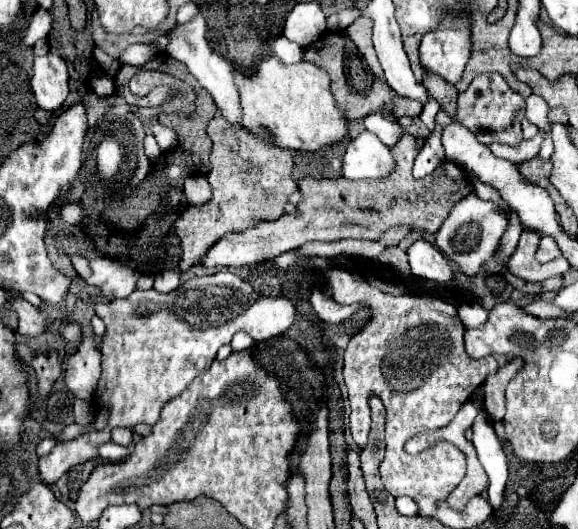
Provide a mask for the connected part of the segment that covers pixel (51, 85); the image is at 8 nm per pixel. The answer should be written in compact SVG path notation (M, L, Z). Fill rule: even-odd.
M48 52L46 56L35 57L32 90L36 104L42 110L58 110L68 96L68 66L62 56Z

